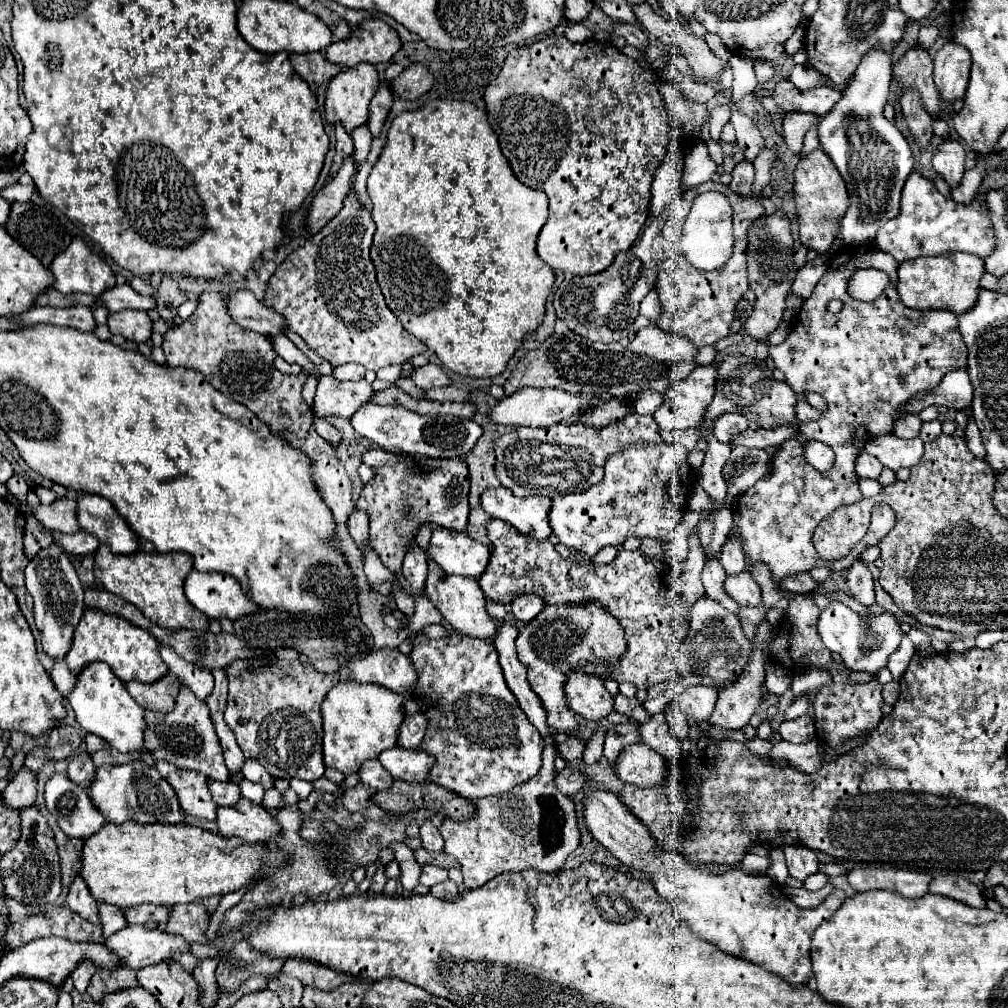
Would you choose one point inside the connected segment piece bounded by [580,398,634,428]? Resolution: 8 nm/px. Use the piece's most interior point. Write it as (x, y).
(605, 414)

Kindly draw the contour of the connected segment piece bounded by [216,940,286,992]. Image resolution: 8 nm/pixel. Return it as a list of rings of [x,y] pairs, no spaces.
[[[246,940],[238,942],[236,948],[228,950],[216,968],[218,986],[224,992],[234,992],[242,982],[246,982],[254,974],[280,974],[280,968],[286,960],[266,956],[250,948]]]

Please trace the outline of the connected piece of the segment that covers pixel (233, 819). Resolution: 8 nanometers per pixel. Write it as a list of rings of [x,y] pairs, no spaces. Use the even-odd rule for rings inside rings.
[[[242,798],[236,806],[218,808],[220,836],[242,838],[250,844],[268,844],[282,834],[280,824],[260,804]]]

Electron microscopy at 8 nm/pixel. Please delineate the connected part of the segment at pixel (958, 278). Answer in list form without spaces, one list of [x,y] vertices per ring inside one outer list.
[[[964,252],[942,256],[920,256],[898,266],[898,292],[902,302],[914,310],[950,310],[954,314],[968,312],[980,292],[980,278],[986,272],[984,260]]]

